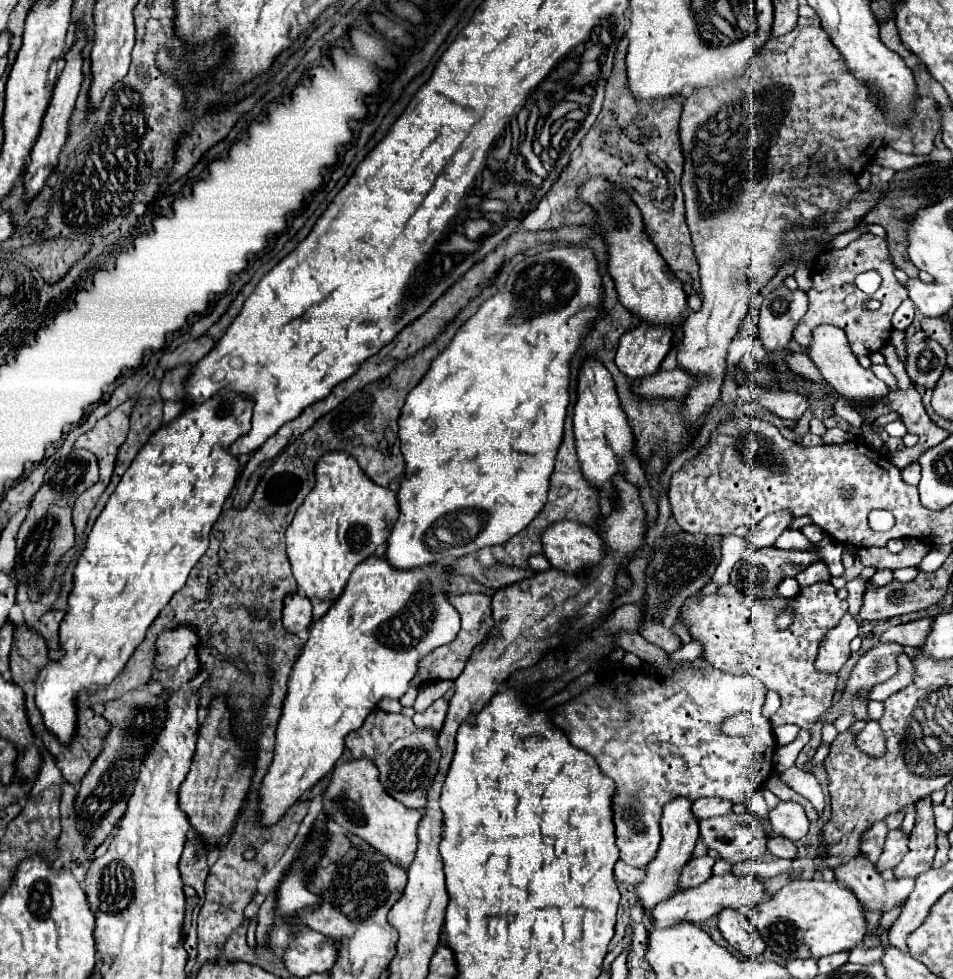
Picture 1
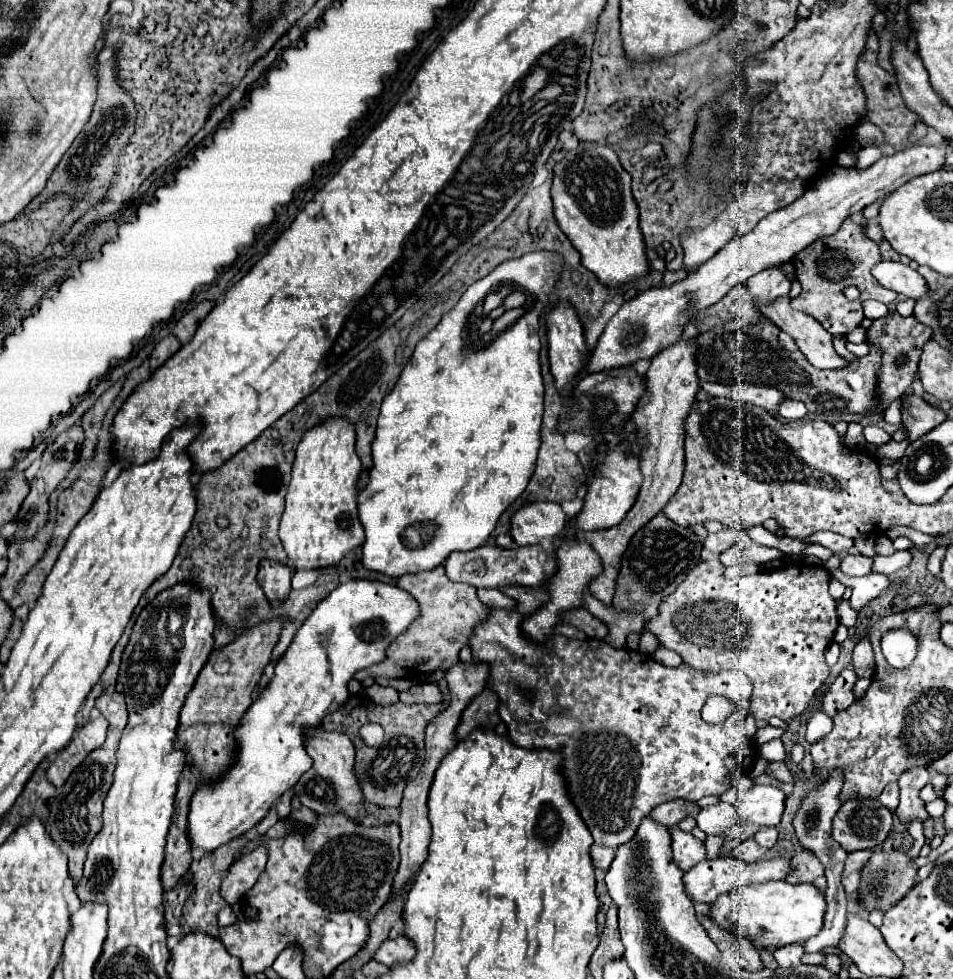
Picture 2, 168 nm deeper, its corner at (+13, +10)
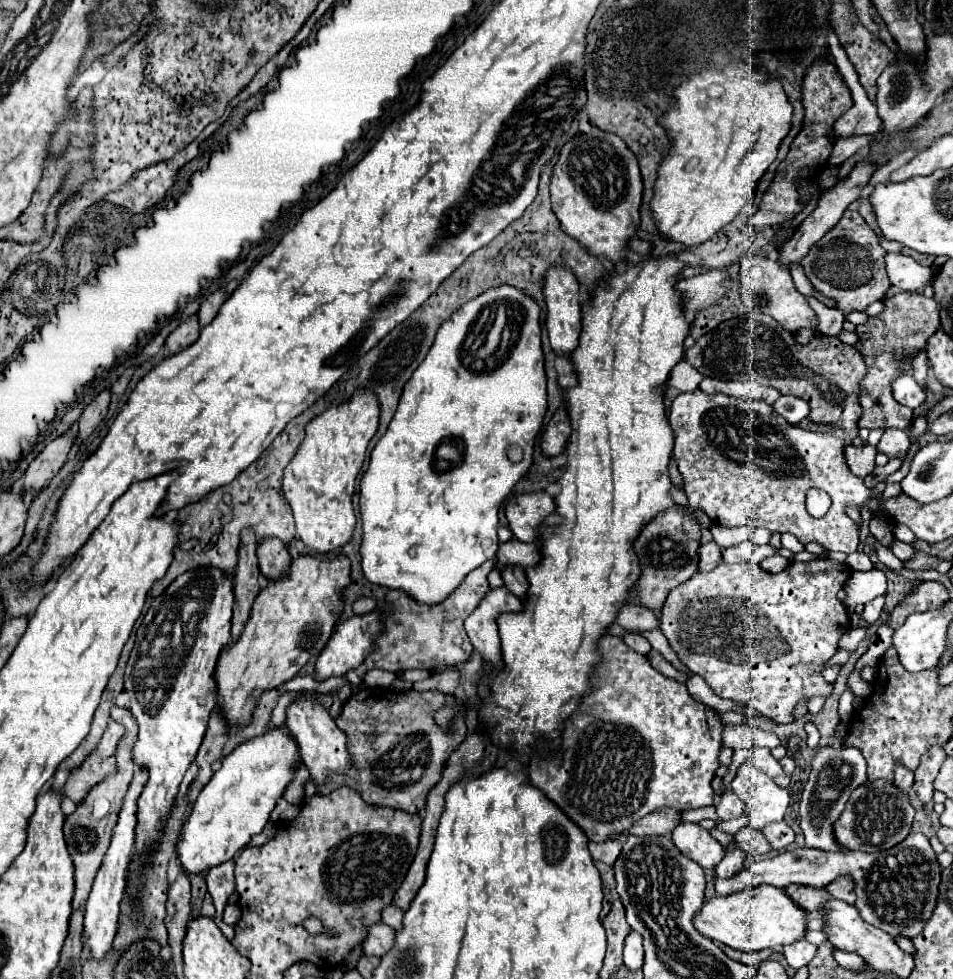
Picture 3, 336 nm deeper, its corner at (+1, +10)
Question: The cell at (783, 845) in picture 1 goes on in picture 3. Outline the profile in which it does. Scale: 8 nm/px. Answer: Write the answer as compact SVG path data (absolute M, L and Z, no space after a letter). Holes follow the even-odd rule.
M783 820L765 826L765 828L763 828L763 834L765 834L765 838L767 838L767 842L769 842L769 846L771 846L773 850L785 850L785 848L791 846L793 840L795 840L795 832L793 832L793 830L789 828L789 824L783 822Z

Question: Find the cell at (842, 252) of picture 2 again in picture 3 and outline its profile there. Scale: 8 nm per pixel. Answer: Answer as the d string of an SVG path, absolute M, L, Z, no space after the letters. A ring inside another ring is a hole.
M855 208L845 210L843 218L833 226L819 242L811 246L801 266L813 288L837 302L845 314L853 310L863 310L875 300L883 300L889 290L889 278L885 272L885 250L879 244L877 234L867 226Z

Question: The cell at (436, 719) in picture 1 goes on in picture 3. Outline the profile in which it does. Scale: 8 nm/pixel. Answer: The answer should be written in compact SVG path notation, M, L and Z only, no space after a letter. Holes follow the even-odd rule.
M457 668L431 674L429 678L413 684L415 690L439 690L443 694L455 694L457 686L459 686L459 670Z

